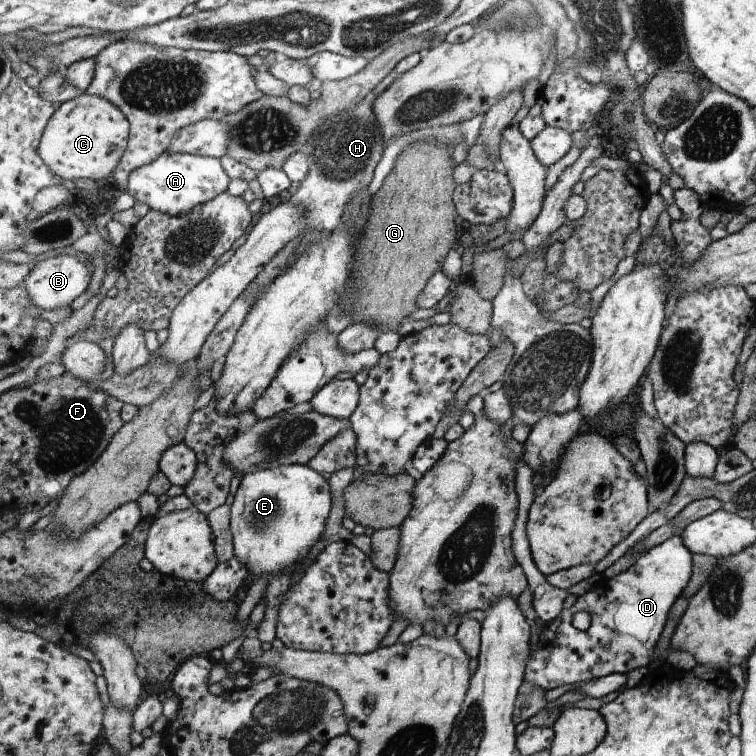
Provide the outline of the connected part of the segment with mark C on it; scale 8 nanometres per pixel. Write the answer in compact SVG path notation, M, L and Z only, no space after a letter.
M86 92L69 100L55 111L43 134L39 154L47 166L62 179L91 178L105 184L110 181L113 170L119 166L131 132L130 119L110 99Z

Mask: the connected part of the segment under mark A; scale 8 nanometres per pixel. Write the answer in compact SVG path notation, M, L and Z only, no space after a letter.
M169 149L151 164L135 169L129 176L125 192L134 200L148 204L154 211L179 216L225 193L231 179L219 157L171 152Z

